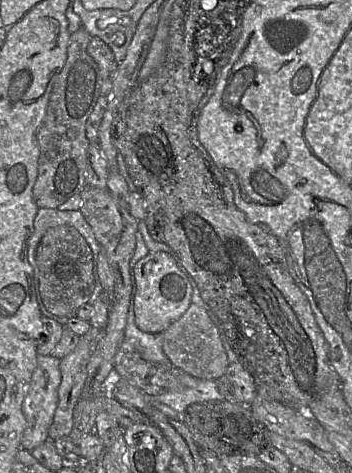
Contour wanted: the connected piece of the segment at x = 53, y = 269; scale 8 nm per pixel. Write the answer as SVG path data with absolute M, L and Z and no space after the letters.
M59 225L45 231L39 243L29 242L28 261L34 271L34 293L41 313L62 326L76 316L78 309L88 303L95 287L93 255L84 237L71 225Z

